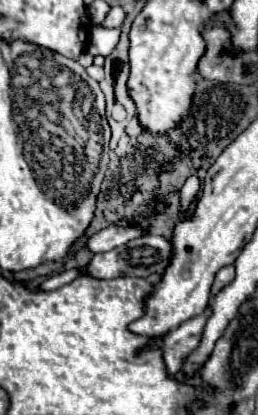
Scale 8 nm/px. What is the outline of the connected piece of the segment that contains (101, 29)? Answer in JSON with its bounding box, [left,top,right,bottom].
[89,26,119,56]

